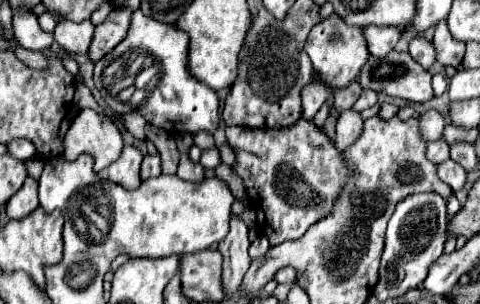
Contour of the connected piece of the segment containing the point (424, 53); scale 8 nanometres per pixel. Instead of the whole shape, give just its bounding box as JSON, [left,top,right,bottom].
[409,36,435,70]

